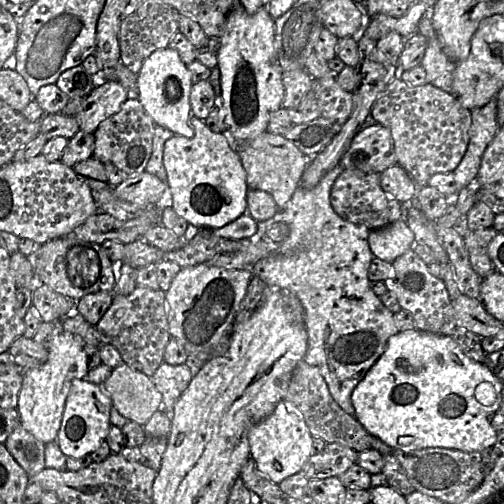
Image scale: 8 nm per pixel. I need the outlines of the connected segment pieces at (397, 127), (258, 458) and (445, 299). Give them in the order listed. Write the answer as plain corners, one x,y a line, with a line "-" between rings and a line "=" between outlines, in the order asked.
397,76
379,95
370,116
389,128
394,140
397,163
412,176
418,187
428,186
430,178
436,173
454,172
467,151
472,125
471,111
465,108
452,93
432,84
410,86
=
282,400
267,418
251,427
250,457
263,475
273,483
279,484
287,477
302,471
305,463
313,455
312,439
313,436
303,417
292,404
=
413,248
392,264
393,270
385,280
386,286
396,295
402,309
412,314
416,329
435,335
451,336
456,331
457,325
455,311
444,281
429,272
428,265

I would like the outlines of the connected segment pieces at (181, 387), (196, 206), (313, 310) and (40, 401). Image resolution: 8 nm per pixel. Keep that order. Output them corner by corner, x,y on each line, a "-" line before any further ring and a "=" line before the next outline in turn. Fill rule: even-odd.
189,359
180,365
170,365
163,361
150,377
156,389
162,395
160,409
170,414
171,420
175,403
193,378
189,364
=
193,114
189,123
194,130
193,137
174,135
164,144
163,165
172,207
189,224
220,228
248,212
246,172
227,134
211,131
=
338,164
327,172
312,189
298,186
286,205
277,209
275,215
257,222
257,237
264,237
266,231
276,222
285,222
290,229
289,237
281,242
278,252
254,264
253,276
258,276
270,288
281,288
290,294
289,303
293,308
300,307
308,335
307,351
304,360
318,368
329,392
344,412
356,416
351,395
357,384
385,352
389,339
399,332
392,313
373,292
368,278
370,264
375,258
369,245
371,230
340,217
330,201
331,189
335,180
344,171
=
59,323
59,333
48,349
47,361
39,367
24,369
24,379
18,396
19,423
44,444
57,439
72,381
85,379
90,370
84,346
81,337
63,329

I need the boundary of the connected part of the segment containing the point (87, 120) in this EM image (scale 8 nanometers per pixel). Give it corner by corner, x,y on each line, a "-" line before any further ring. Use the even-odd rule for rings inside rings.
106,81
94,87
83,103
83,109
74,116
79,131
94,133
102,122
120,110
127,99
128,90
117,81

